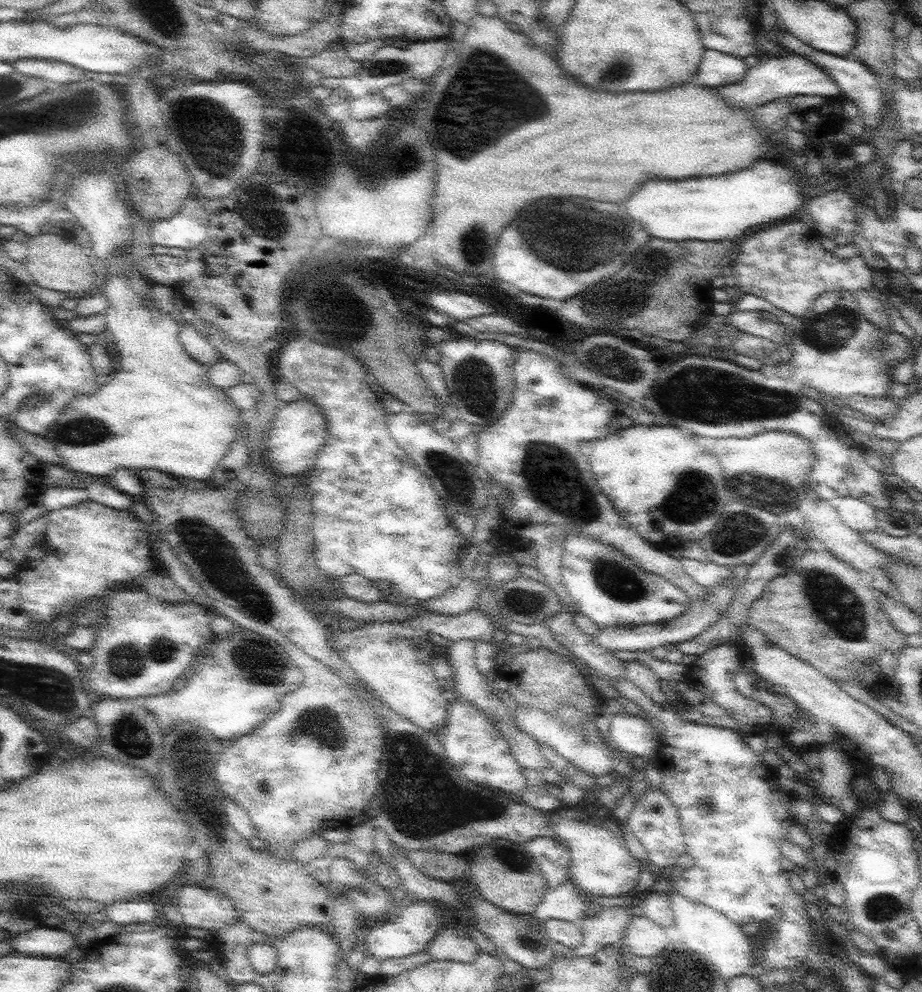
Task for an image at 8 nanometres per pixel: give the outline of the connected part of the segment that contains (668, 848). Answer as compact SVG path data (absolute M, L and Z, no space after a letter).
M651 788L647 790L647 794L643 798L635 798L633 810L627 818L627 830L631 830L635 834L635 838L639 840L639 844L645 848L647 852L647 862L655 868L659 868L663 874L667 872L667 868L675 866L677 860L681 856L687 854L687 846L685 846L685 836L683 836L683 828L679 822L679 810L673 806L673 802L669 800L669 796L663 792L663 788Z

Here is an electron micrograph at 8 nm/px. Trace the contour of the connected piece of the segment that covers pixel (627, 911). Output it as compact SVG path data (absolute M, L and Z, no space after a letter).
M613 906L597 912L593 918L583 920L583 942L573 950L577 960L585 960L593 956L603 946L621 946L623 932L631 922L631 908Z

